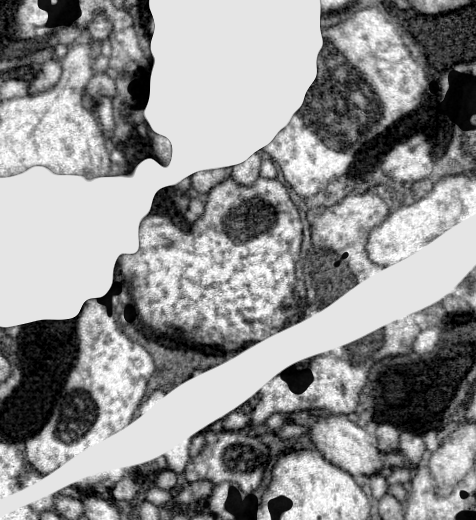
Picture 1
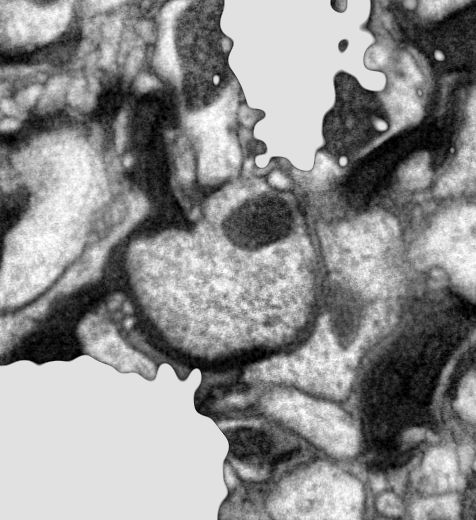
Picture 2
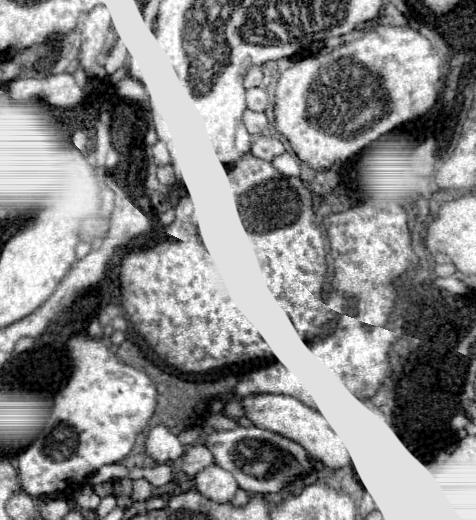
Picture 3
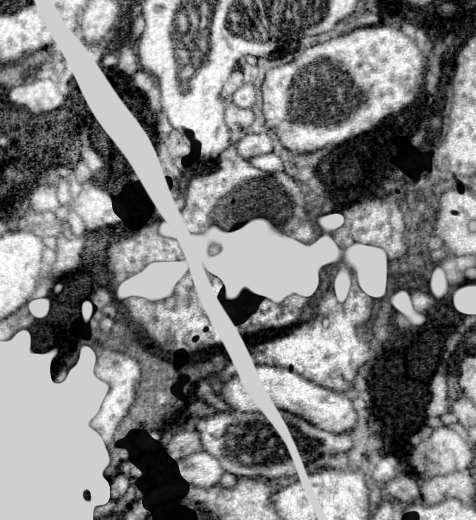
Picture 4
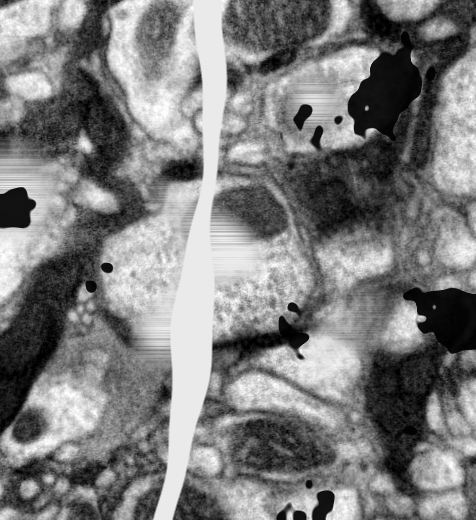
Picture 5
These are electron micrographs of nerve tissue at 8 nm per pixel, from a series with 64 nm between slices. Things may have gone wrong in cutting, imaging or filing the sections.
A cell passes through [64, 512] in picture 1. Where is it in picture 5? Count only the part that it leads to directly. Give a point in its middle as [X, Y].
[28, 489]

